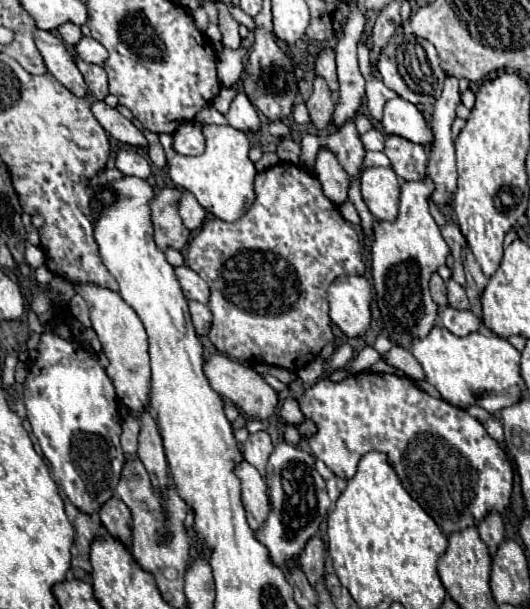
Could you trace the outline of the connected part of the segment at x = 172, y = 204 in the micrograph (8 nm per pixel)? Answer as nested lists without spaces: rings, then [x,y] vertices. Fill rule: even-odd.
[[[164,187],[156,191],[156,195],[150,199],[154,241],[160,251],[166,251],[168,247],[182,251],[188,245],[190,231],[182,225],[182,219],[178,215],[180,197],[182,197],[180,189]]]

